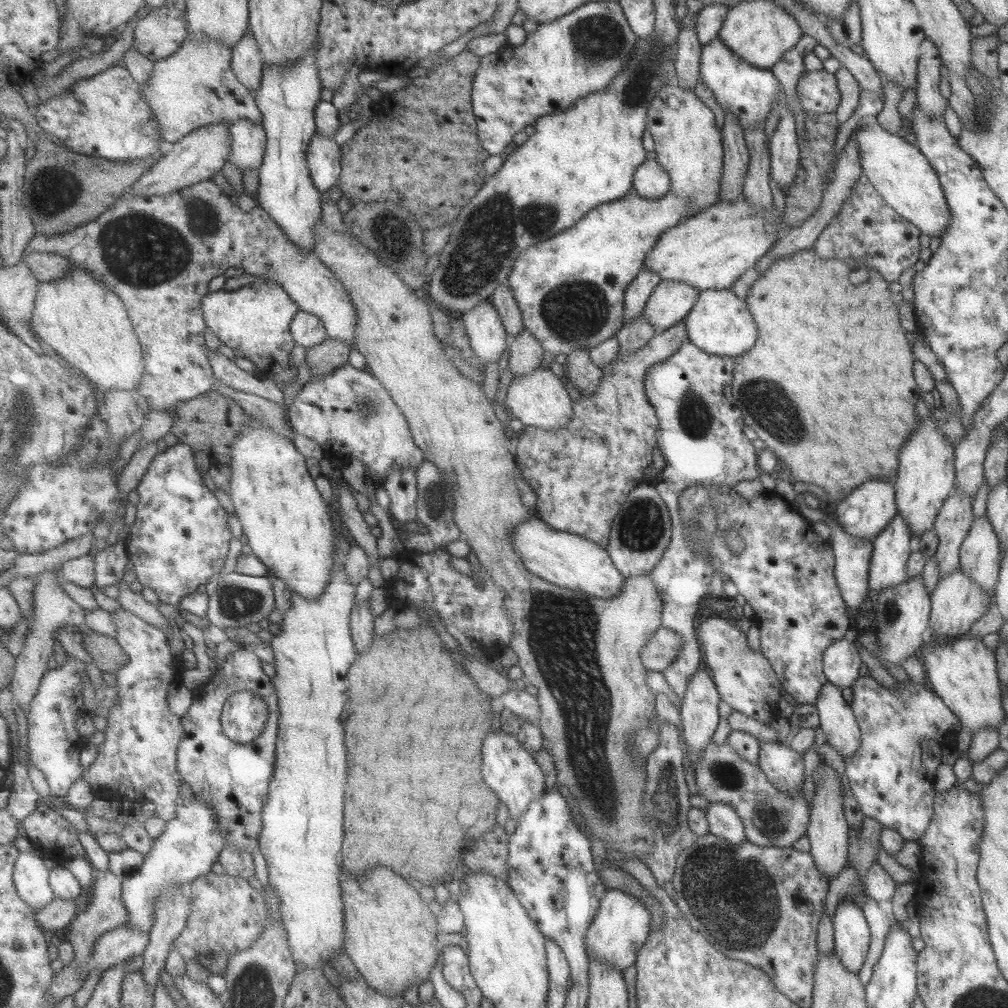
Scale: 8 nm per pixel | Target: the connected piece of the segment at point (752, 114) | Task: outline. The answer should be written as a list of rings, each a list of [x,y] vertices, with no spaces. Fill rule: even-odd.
[[[720,37],[714,38],[711,43],[702,47],[700,68],[704,85],[712,91],[725,114],[732,113],[738,117],[744,132],[748,131],[752,125],[766,121],[780,91],[779,81],[771,69],[746,63],[734,51],[730,51]]]

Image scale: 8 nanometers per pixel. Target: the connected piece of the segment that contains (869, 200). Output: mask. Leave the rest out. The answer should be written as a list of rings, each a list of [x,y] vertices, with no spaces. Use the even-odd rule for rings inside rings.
[[[860,177],[849,199],[811,248],[820,258],[848,258],[855,265],[880,273],[890,284],[900,280],[902,272],[920,260],[920,234],[916,225],[886,204],[869,180]]]

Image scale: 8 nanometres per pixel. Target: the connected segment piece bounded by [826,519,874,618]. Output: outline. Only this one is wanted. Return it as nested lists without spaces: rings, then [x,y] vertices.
[[[834,519],[826,520],[831,528],[831,544],[835,554],[836,585],[842,599],[848,605],[853,618],[858,616],[860,606],[868,592],[868,572],[874,545],[873,539],[854,537]]]

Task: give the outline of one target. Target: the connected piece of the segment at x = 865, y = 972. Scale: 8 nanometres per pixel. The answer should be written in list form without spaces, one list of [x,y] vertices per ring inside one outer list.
[[[872,898],[866,899],[862,906],[864,917],[867,919],[869,929],[871,932],[871,941],[868,951],[868,956],[864,965],[860,971],[858,971],[858,977],[862,981],[862,984],[866,986],[872,978],[874,965],[883,953],[886,939],[888,938],[888,931],[892,927],[892,923],[888,919],[888,916],[879,908],[879,903]]]

